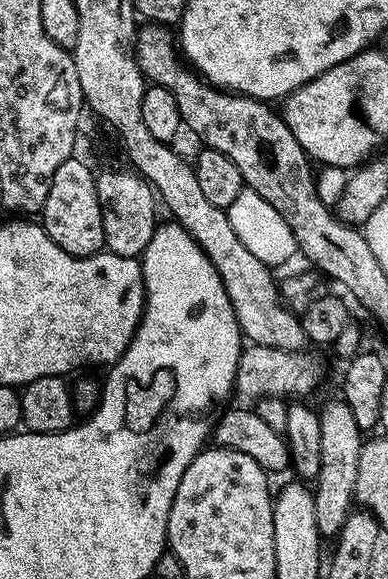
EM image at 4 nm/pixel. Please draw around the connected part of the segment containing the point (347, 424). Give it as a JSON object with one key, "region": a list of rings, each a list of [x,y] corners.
{"region":[[[335,398],[318,412],[320,422],[320,474],[313,481],[316,502],[316,526],[323,538],[337,537],[355,507],[356,469],[360,467],[360,450],[364,443],[364,429],[356,426],[352,410],[341,399]]]}

